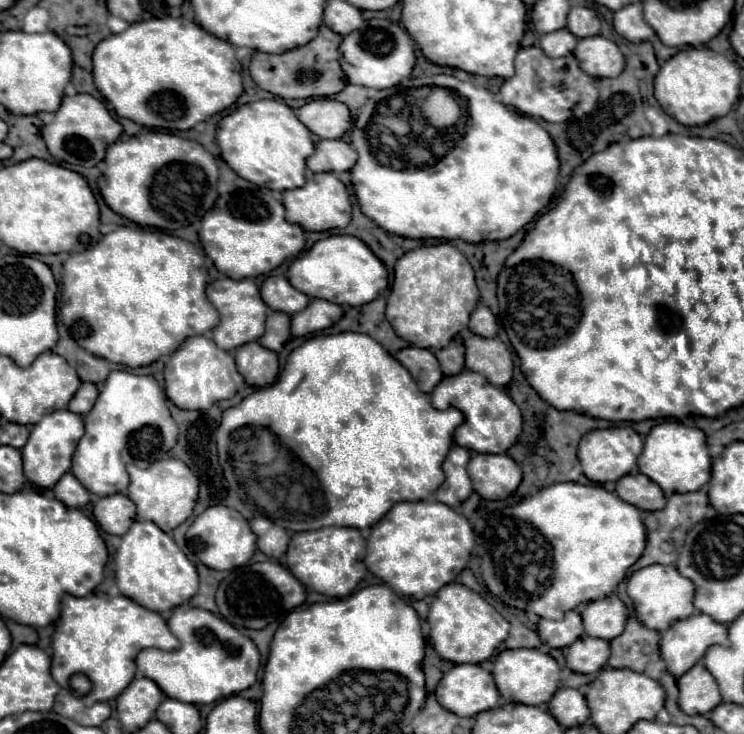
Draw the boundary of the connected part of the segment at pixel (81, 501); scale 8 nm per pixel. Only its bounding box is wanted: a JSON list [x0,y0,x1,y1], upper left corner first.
[53,473,89,507]

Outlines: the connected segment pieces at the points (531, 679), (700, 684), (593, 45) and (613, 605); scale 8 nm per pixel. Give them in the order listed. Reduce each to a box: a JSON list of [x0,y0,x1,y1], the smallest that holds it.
[[493,649,561,705],[677,661,721,715],[573,35,625,79],[581,593,627,641]]

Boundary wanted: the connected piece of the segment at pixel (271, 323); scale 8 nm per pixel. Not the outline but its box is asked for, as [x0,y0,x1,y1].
[259,311,291,351]

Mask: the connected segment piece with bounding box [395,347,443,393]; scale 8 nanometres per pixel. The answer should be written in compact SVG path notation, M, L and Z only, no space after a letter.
M405 347L395 357L411 373L411 377L415 379L415 383L423 393L431 393L435 385L443 379L439 361L429 349Z

